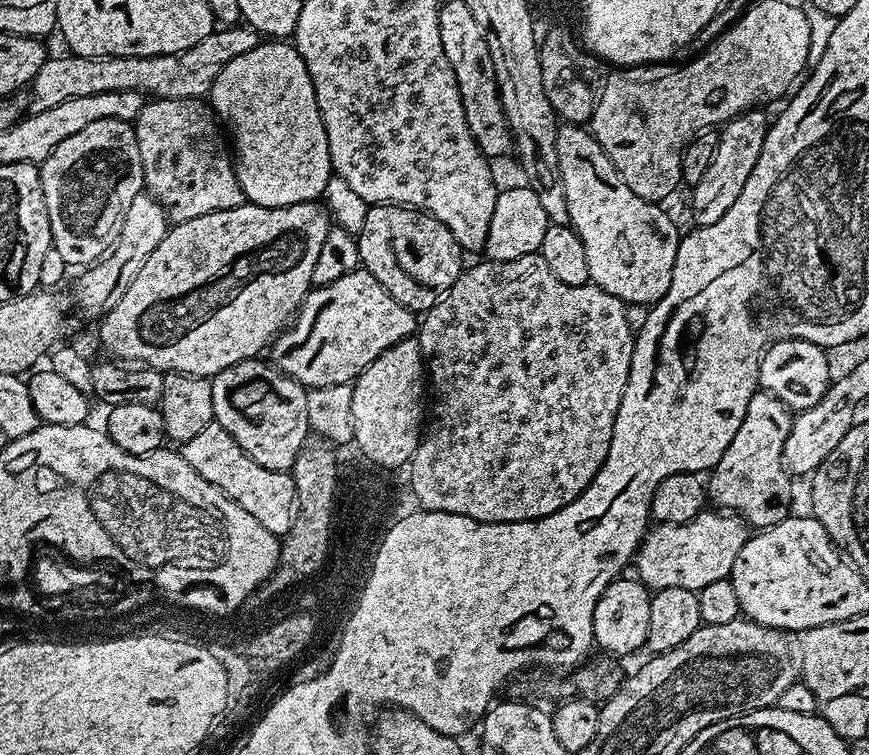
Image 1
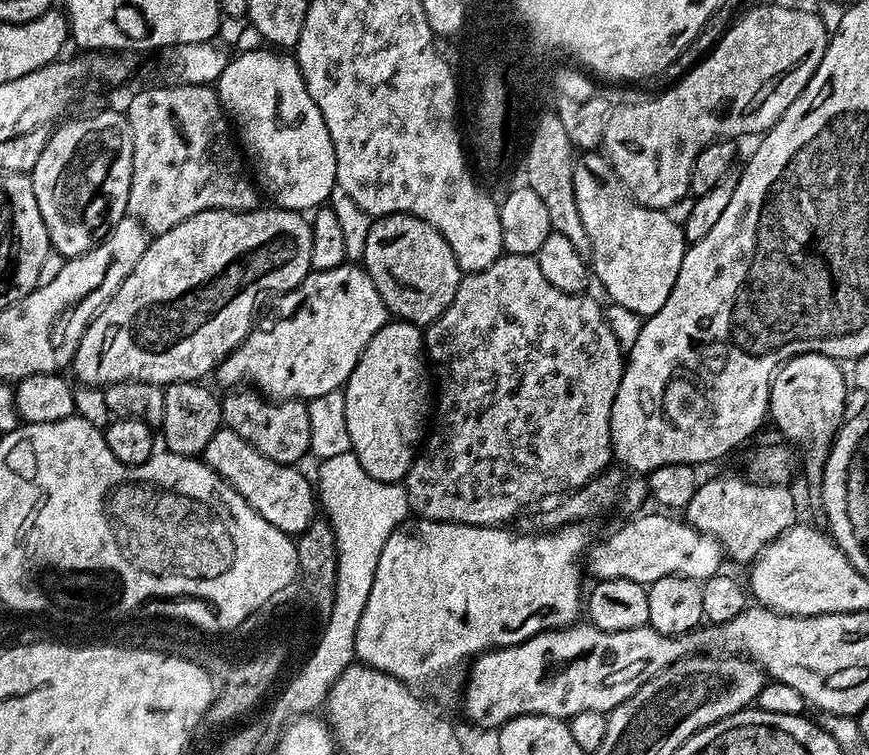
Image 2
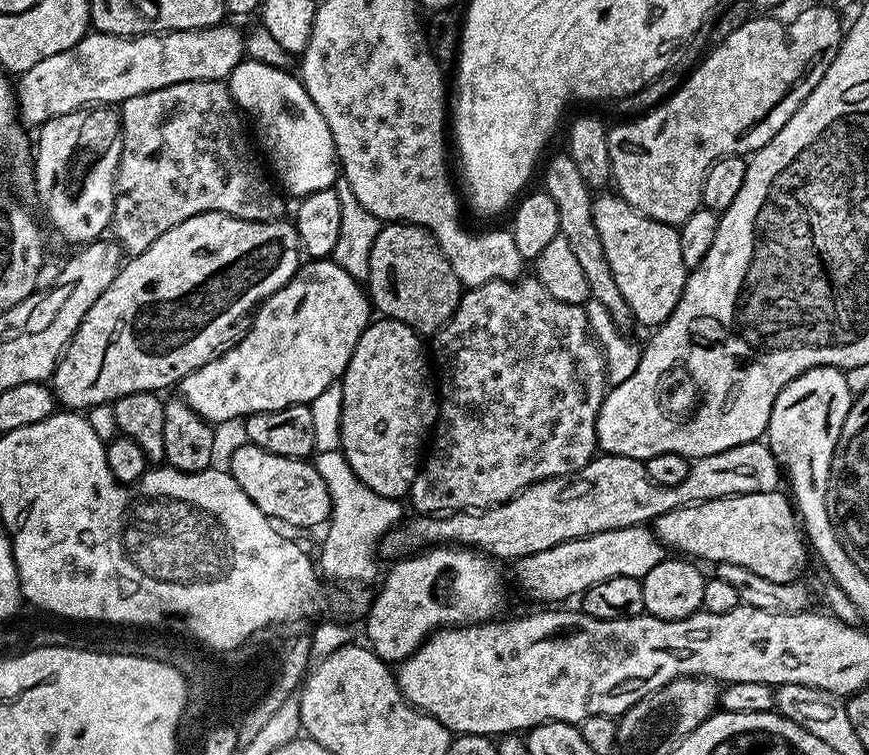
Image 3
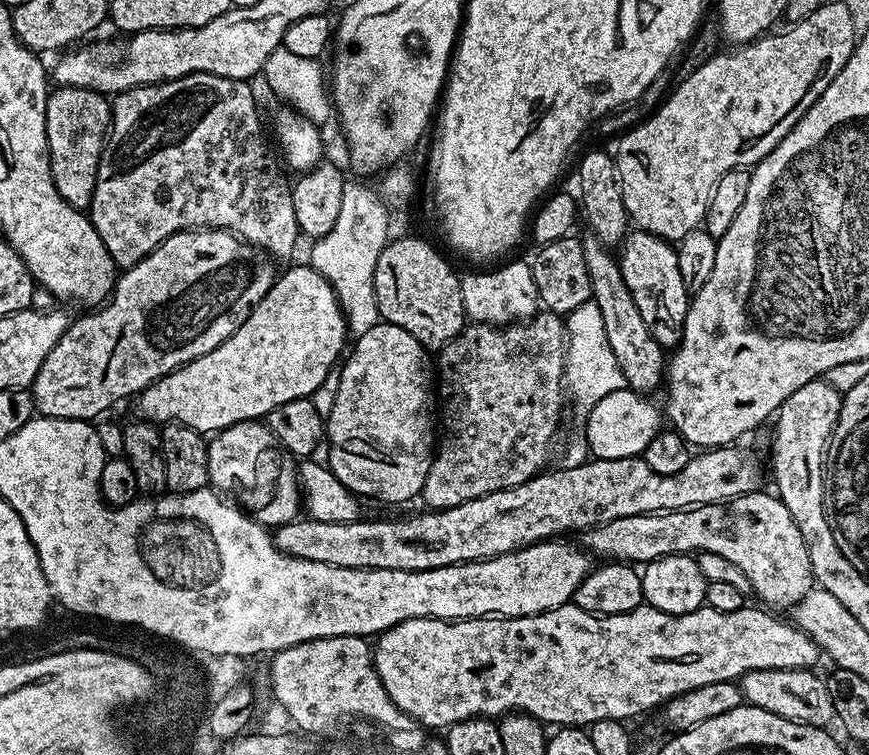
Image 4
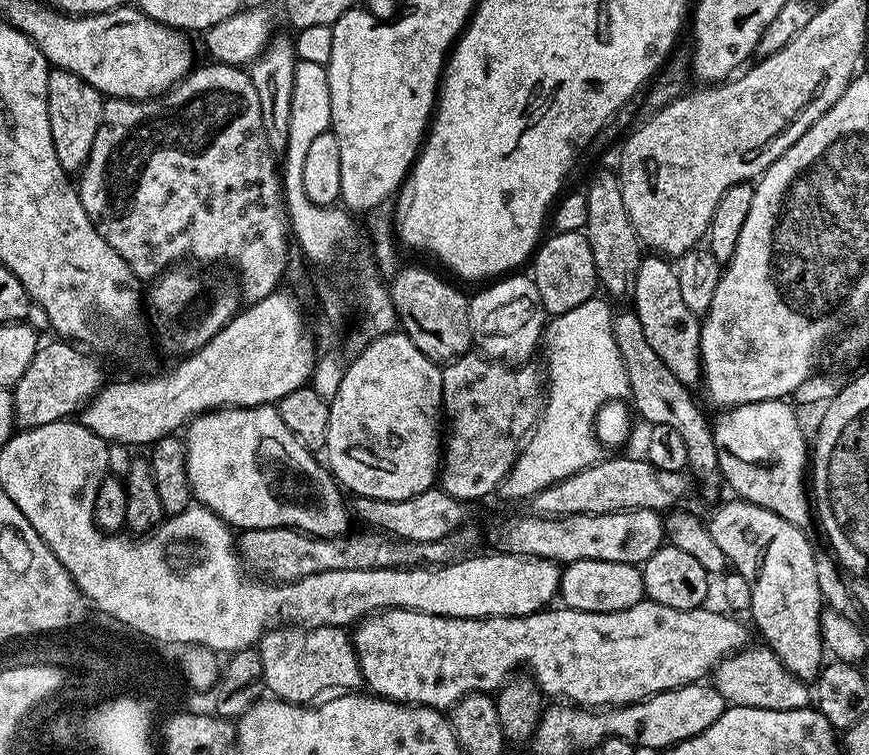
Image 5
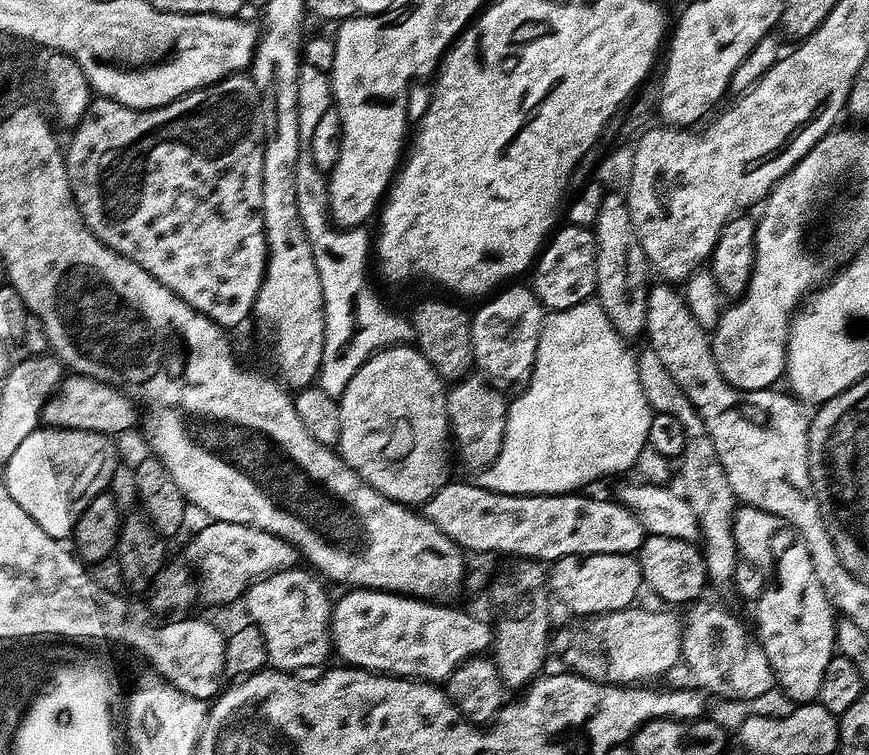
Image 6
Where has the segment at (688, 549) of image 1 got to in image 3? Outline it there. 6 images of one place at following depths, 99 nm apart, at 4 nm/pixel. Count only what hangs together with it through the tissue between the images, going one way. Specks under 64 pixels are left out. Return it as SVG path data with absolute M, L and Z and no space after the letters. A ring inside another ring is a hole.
M651 527L619 528L618 530L606 530L602 534L583 536L570 542L562 542L550 550L538 550L538 554L530 554L515 561L511 565L512 576L516 584L528 596L537 596L540 600L568 600L571 596L583 597L590 586L598 586L598 582L606 582L606 578L618 578L619 576L635 576L642 578L658 562L666 559L666 549L657 538Z

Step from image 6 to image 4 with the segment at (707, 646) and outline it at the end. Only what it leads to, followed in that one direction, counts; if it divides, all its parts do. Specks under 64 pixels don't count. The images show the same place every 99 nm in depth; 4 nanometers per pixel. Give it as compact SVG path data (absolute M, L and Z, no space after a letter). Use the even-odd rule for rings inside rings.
M807 668L794 670L754 670L740 677L738 685L745 701L753 708L770 710L787 720L824 728L834 720L834 706L830 702L827 683Z

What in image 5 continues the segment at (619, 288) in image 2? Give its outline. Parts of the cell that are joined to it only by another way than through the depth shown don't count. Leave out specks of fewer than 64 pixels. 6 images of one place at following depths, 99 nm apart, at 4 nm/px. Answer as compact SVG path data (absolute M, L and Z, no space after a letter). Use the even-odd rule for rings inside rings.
M648 254L638 266L634 290L630 297L638 322L642 322L642 330L646 334L646 342L654 349L654 354L666 362L670 374L678 378L678 382L689 386L699 385L702 380L700 370L700 320L697 313L686 306L682 298L682 290L678 287L675 267L663 255Z

